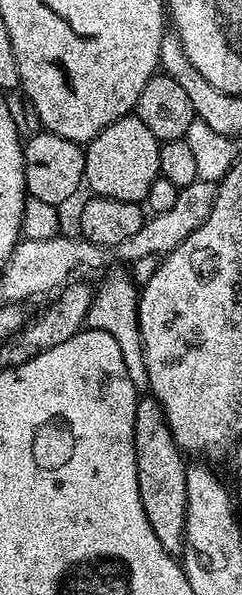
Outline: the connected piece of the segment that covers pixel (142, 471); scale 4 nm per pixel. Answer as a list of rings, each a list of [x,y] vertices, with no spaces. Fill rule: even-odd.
[[[142,396],[136,405],[135,417],[136,477],[140,501],[159,543],[170,554],[177,555],[184,548],[187,461],[174,441],[166,415],[156,398]]]

